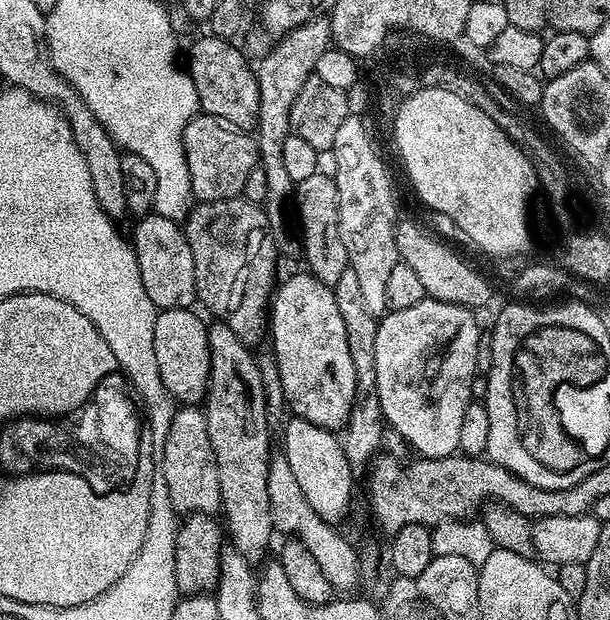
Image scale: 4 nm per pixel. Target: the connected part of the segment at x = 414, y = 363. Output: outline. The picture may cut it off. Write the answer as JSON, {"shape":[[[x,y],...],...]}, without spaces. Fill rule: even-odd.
{"shape":[[[427,299],[412,307],[390,309],[378,322],[376,331],[376,391],[382,408],[382,419],[415,449],[417,456],[445,457],[453,454],[460,443],[463,408],[470,404],[474,377],[478,373],[476,355],[478,321],[475,310]]]}

